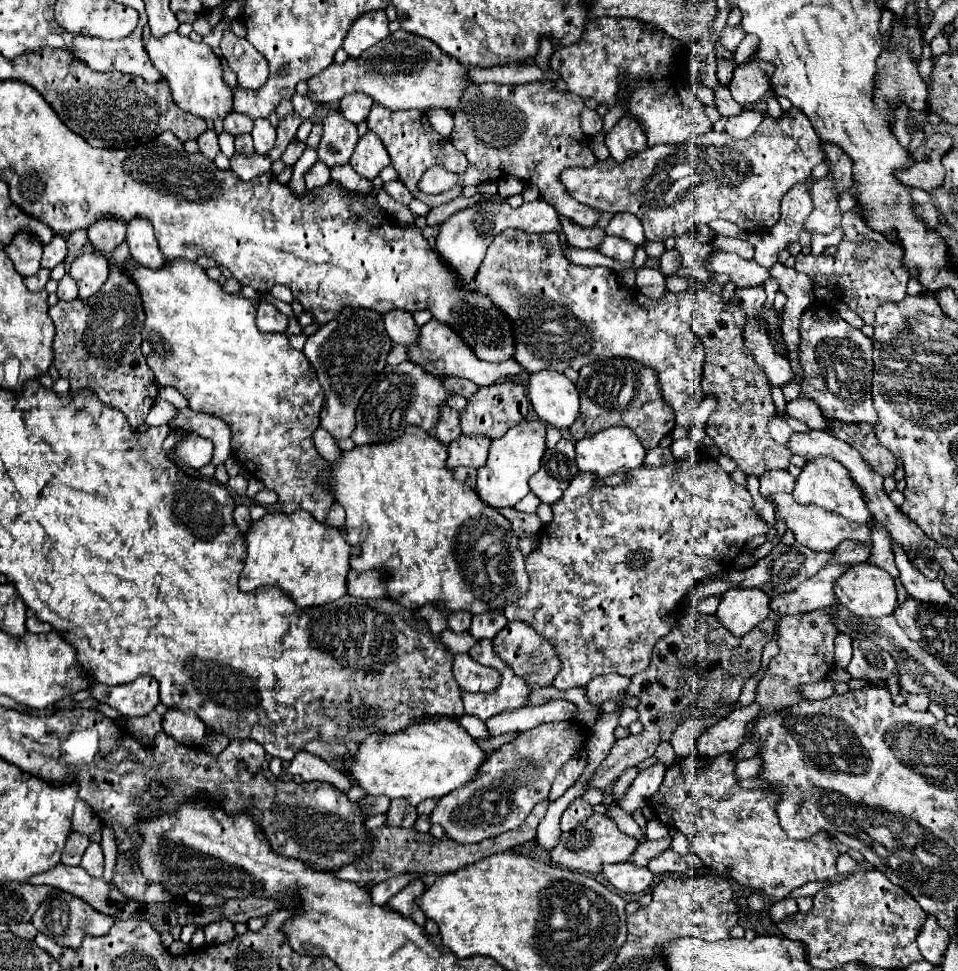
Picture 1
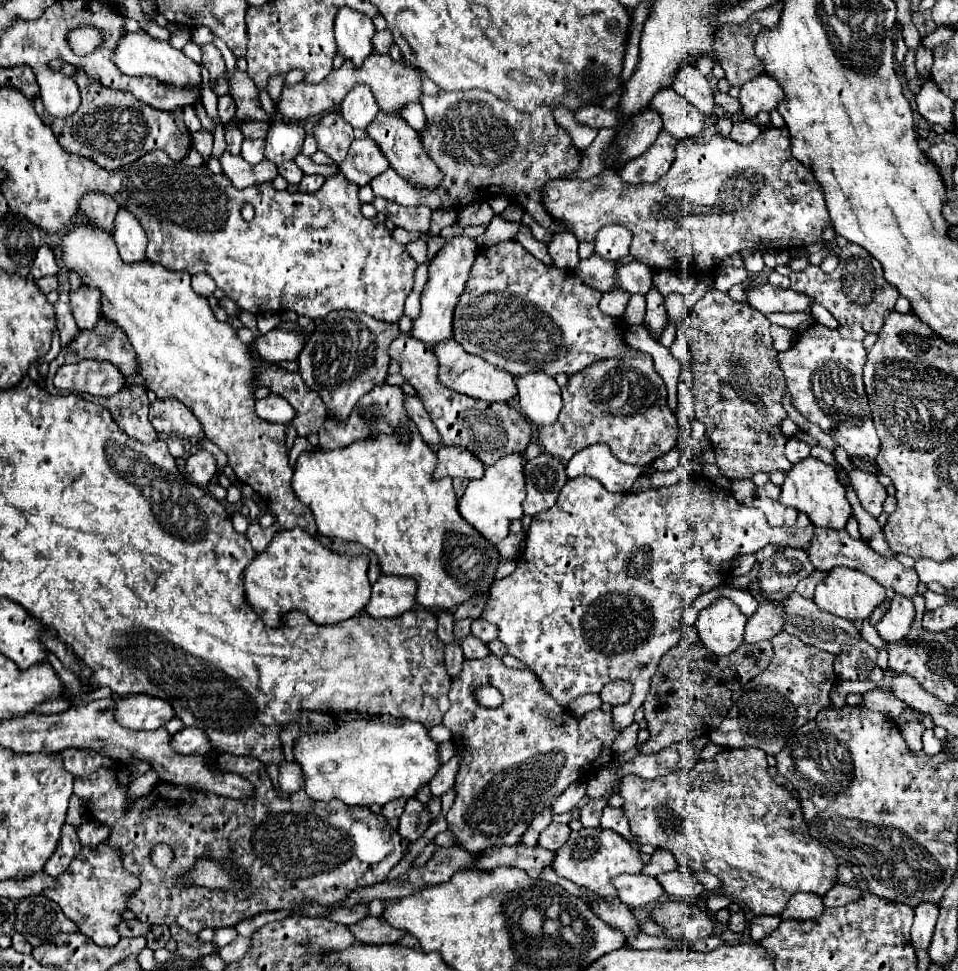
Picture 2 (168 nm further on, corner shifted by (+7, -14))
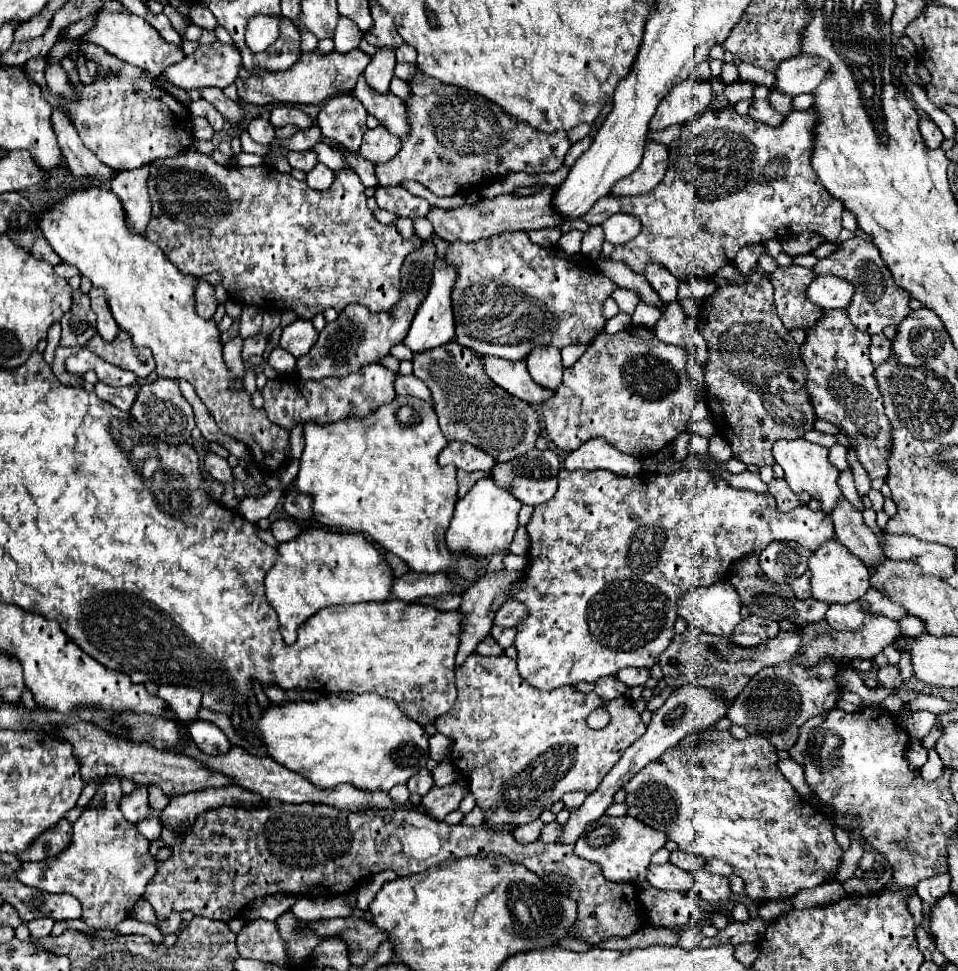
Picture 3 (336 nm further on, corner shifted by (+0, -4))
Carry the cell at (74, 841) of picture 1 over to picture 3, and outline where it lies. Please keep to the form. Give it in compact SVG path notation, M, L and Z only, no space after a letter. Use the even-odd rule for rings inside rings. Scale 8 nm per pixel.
M60 819L60 823L42 833L38 841L24 853L18 853L22 861L44 861L46 857L56 857L72 843L72 823L68 819Z

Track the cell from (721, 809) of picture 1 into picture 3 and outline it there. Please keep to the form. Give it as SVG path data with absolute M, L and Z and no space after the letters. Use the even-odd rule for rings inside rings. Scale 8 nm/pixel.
M730 731L704 733L700 745L686 751L668 749L660 759L648 763L628 781L628 785L624 785L628 793L628 815L652 829L668 833L668 839L686 853L704 859L716 857L732 865L734 873L744 879L744 891L752 901L790 899L800 889L832 881L840 865L842 847L834 839L832 823L820 809L812 807L796 793L790 781L778 771L776 763L776 749L764 737L748 735L738 741Z

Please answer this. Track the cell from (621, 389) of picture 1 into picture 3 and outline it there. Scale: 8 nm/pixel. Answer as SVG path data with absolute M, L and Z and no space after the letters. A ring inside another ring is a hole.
M630 325L622 333L600 333L586 353L568 369L554 397L542 403L542 417L548 439L562 451L576 451L592 437L606 437L618 451L648 459L670 445L682 431L686 431L690 409L694 405L694 391L686 375L686 349L660 341L652 329Z

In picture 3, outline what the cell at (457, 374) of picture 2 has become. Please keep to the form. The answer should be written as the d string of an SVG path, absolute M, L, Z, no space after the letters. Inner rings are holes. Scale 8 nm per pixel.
M482 355L482 369L484 373L502 389L506 389L510 395L528 401L530 405L534 403L542 403L546 401L550 395L548 389L540 389L540 385L536 385L530 379L530 373L526 369L524 361L506 361L500 357L492 357L492 355Z

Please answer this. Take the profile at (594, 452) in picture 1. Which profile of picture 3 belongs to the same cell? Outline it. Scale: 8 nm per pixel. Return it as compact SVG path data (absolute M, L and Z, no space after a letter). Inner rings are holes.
M594 437L590 441L586 441L584 445L580 445L576 451L572 451L566 461L564 467L568 471L576 471L576 469L608 469L616 475L624 475L624 477L634 477L638 473L642 473L642 461L620 453L616 447L612 447L604 437Z

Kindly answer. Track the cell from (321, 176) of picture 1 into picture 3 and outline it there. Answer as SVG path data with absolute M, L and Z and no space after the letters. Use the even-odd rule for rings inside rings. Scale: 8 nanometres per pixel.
M318 163L310 173L308 173L308 177L306 177L306 183L312 187L312 189L320 189L320 191L324 191L324 189L328 189L330 185L332 185L332 181L334 181L334 171L330 171L326 165L322 165L322 163Z

